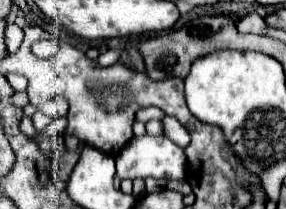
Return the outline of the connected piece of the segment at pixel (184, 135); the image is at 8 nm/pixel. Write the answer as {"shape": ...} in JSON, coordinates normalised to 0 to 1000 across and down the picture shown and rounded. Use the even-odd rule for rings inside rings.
{"shape":[[[573,555],[573,565],[566,565],[566,593],[573,593],[573,641],[580,641],[601,679],[629,689],[629,708],[650,708],[650,699],[657,699],[664,641],[657,641],[657,622],[650,622],[615,565]]]}

